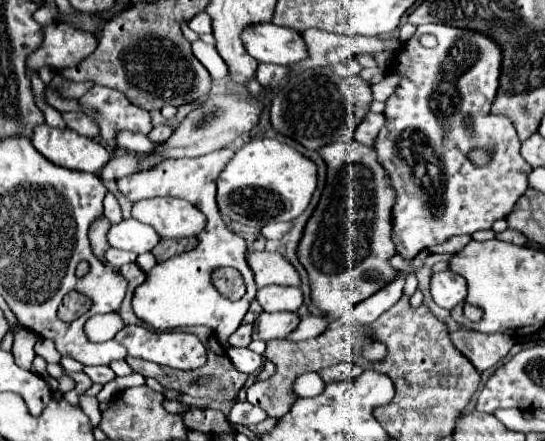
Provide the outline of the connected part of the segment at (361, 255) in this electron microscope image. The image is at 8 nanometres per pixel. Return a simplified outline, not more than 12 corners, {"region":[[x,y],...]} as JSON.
{"region":[[359,142],[327,184],[297,244],[329,322],[395,274],[393,188]]}

